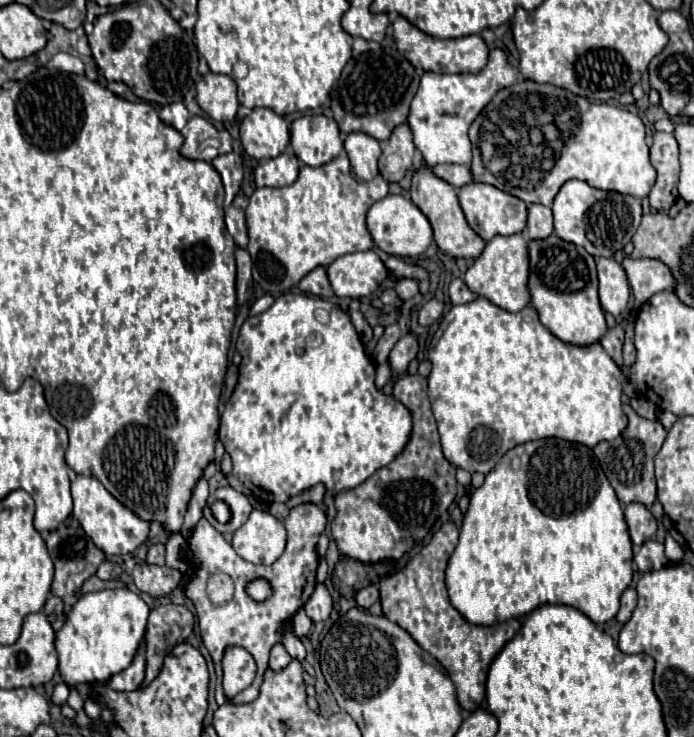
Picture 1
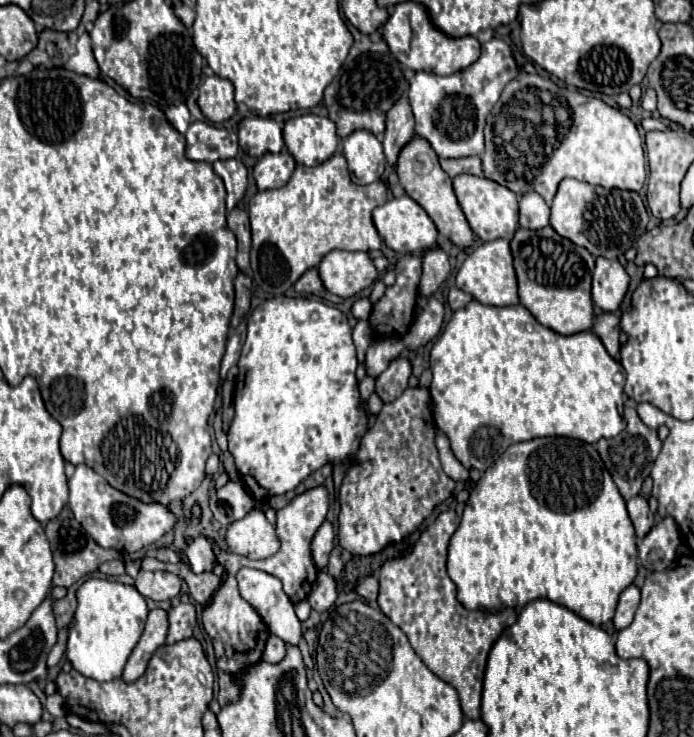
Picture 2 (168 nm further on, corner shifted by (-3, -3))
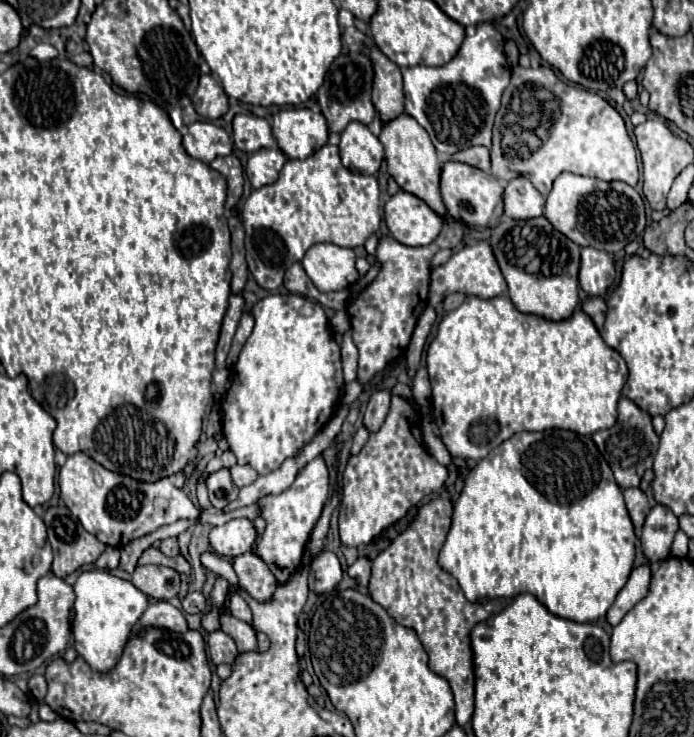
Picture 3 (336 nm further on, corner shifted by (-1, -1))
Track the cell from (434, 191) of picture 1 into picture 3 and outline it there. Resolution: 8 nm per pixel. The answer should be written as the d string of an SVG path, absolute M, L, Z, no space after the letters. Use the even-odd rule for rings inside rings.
M402 112L400 116L382 124L378 138L384 144L384 158L388 164L388 174L398 182L398 186L402 190L422 198L436 214L446 216L446 208L442 206L442 198L438 194L438 178L440 178L442 164L436 156L434 144L430 142L430 136L426 134L426 130L422 130L422 126L418 126L418 122L414 122L414 118L410 118L406 112Z

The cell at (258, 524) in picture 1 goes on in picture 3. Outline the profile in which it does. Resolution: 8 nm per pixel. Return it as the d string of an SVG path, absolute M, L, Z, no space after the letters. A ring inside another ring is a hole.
M236 518L222 526L214 526L208 538L212 552L216 552L218 556L236 558L246 550L250 550L250 546L256 540L256 534L254 534L254 524L250 520Z

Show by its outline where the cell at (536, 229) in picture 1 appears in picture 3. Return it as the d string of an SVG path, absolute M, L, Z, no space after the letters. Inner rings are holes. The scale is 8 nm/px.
M526 176L512 178L504 188L504 214L510 218L538 218L544 198Z

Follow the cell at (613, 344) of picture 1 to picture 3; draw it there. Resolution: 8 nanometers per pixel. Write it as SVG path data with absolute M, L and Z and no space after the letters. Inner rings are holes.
M590 296L580 306L592 318L592 322L596 324L596 328L602 330L604 318L606 318L606 302L604 302L604 298L602 296Z

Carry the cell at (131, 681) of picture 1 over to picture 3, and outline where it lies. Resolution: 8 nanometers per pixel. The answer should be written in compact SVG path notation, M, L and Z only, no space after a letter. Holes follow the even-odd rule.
M152 602L148 610L140 618L140 626L156 626L156 628L168 628L172 632L186 632L188 622L184 618L184 612L174 608L170 602Z

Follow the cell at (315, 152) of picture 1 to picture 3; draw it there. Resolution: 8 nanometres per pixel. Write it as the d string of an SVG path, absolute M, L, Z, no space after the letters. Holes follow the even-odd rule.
M308 108L278 110L272 116L272 134L288 158L304 160L328 142L328 126L322 114Z

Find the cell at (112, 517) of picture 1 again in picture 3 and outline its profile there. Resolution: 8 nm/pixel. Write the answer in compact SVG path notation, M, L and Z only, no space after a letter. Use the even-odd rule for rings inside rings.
M84 452L68 456L66 464L60 466L58 486L60 498L64 500L68 510L78 516L82 526L100 542L114 548L122 548L128 542L142 538L164 524L172 524L180 518L198 518L200 514L190 498L168 478L156 482L140 482L130 476L106 470Z

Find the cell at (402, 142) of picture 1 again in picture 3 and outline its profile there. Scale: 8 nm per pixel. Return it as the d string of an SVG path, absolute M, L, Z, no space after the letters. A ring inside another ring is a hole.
M368 46L368 56L374 68L372 82L372 102L380 114L382 122L388 122L404 112L404 94L402 94L402 74L400 68L390 62L376 46Z

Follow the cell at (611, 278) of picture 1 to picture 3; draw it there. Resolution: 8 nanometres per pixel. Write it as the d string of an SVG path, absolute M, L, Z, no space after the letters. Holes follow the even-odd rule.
M582 248L578 284L588 296L604 296L616 276L614 262L608 252L596 248Z

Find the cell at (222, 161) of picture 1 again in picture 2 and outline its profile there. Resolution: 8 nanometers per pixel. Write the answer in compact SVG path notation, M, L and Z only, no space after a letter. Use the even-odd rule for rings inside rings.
M232 158L232 160L216 160L212 166L214 166L214 172L226 184L226 208L230 212L246 192L248 184L247 168L236 158Z

